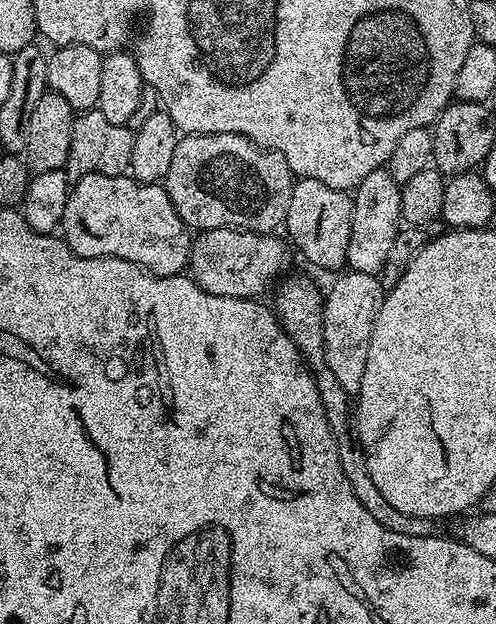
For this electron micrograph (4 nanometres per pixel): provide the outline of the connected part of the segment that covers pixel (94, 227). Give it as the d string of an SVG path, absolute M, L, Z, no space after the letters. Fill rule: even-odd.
M87 175L72 182L59 233L81 257L118 257L160 278L184 274L189 264L191 230L179 219L164 184L138 184L129 175Z

